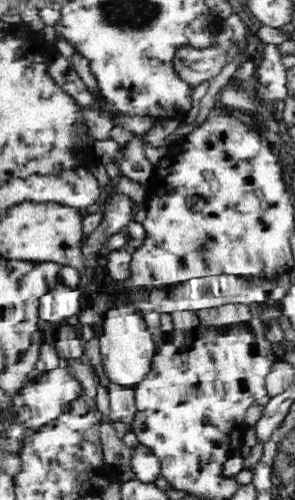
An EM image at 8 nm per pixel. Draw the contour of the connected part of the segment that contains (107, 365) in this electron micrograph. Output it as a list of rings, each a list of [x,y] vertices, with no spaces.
[[[131,308],[108,310],[102,323],[103,334],[98,337],[101,362],[100,379],[115,386],[133,388],[144,381],[152,370],[153,358],[156,352],[155,339],[149,332],[143,316],[133,312]]]

